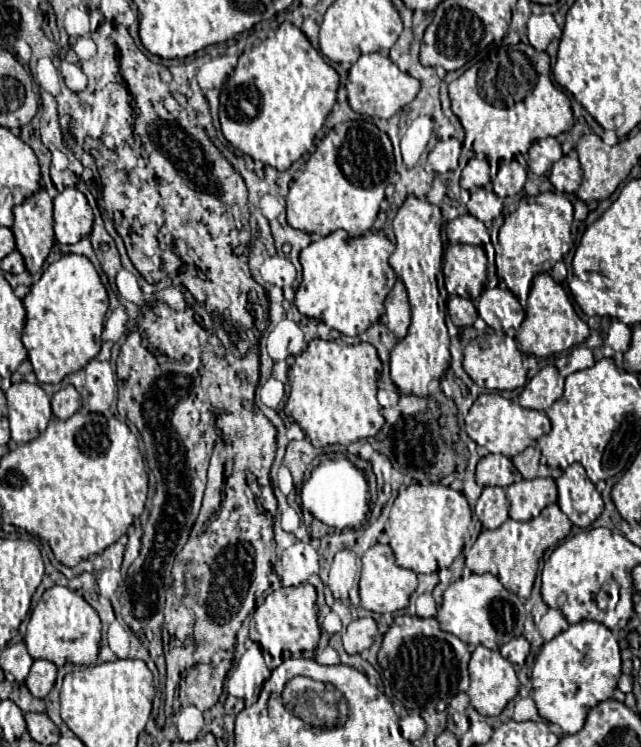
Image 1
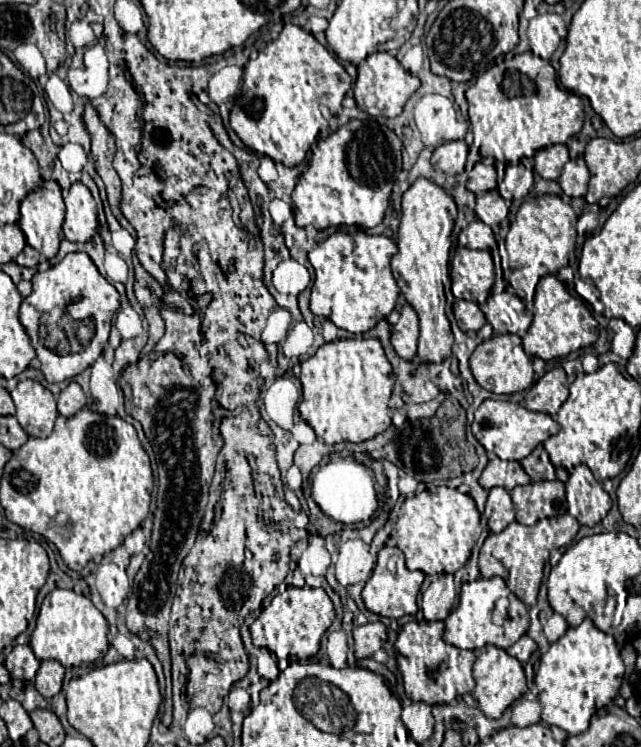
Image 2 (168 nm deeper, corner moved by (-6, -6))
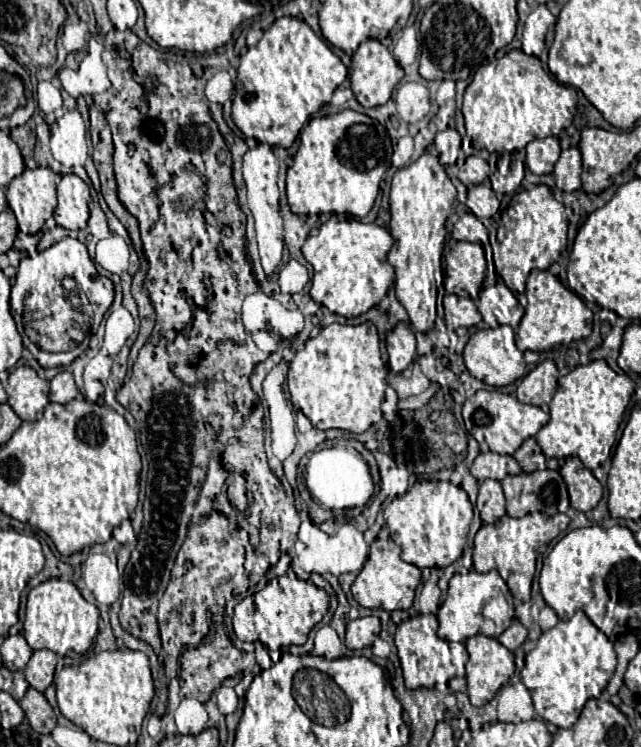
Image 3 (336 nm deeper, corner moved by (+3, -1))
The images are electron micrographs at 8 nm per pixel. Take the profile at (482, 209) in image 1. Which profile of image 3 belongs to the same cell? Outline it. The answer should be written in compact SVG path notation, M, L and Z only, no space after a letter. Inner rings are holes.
M482 182L482 184L476 184L476 186L468 186L465 205L478 218L490 218L500 208L500 202L498 202L498 198L496 198L490 182Z

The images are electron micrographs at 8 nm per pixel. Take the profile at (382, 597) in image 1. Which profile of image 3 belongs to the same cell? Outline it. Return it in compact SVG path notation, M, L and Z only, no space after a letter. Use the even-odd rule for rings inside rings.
M376 538L370 546L368 560L362 572L356 576L352 584L354 600L364 608L378 610L408 610L414 600L414 590L420 582L420 570L414 564L408 564L400 558L400 548L390 538Z

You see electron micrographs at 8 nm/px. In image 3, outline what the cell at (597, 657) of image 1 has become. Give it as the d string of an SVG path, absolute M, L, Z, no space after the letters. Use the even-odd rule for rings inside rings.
M578 610L570 620L542 632L536 646L526 654L522 682L532 688L532 702L536 714L556 724L558 728L572 728L590 698L598 698L616 670L616 652L612 642L600 632L588 616Z

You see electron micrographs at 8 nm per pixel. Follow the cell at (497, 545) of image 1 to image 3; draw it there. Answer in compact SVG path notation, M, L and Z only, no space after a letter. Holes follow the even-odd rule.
M542 512L526 514L524 518L502 516L494 524L482 524L474 538L474 568L478 572L490 572L492 568L506 580L514 598L526 602L530 600L530 586L536 572L536 555L539 546L548 544L562 534L570 524L566 514L546 516Z

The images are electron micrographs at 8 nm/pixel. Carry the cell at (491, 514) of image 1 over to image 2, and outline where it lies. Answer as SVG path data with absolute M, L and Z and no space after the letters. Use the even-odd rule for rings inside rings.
M493 487L489 491L485 515L489 519L489 529L495 533L503 531L509 523L515 521L515 507L513 507L513 501L511 501L511 495L507 489Z

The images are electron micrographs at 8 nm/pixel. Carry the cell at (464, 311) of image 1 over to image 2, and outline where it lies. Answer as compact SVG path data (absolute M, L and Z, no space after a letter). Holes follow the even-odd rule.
M457 301L453 305L453 313L455 313L459 329L465 333L467 331L479 331L487 323L483 311L473 301Z

